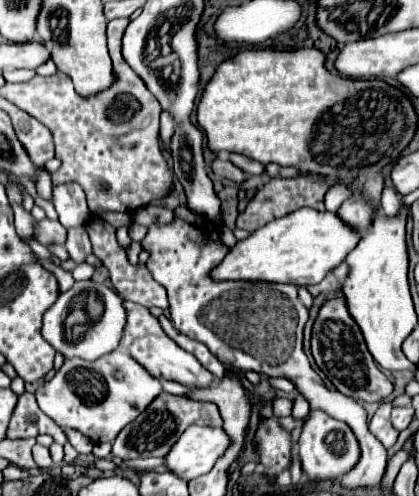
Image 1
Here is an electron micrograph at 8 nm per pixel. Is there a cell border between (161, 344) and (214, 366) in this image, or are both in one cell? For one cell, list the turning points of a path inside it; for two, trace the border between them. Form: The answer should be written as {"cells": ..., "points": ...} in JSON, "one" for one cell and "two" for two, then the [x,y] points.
{"cells":"two","points":[[158,318],[165,333],[181,346],[183,350],[193,354],[201,363],[201,366],[211,372],[217,381]]}

